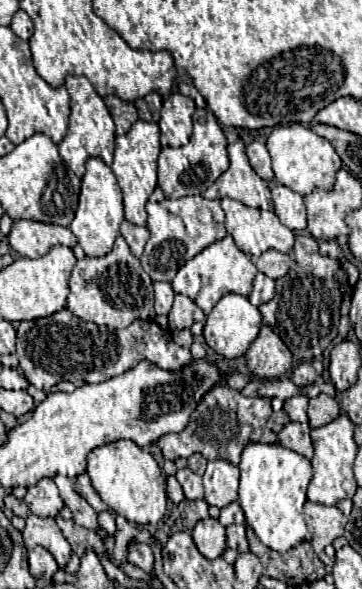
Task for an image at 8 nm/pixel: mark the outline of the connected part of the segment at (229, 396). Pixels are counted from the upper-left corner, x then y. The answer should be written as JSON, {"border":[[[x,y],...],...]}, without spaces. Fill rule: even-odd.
{"border":[[[227,384],[213,386],[205,398],[195,406],[189,424],[185,430],[177,434],[165,434],[157,440],[165,460],[189,458],[195,452],[201,452],[207,460],[227,460],[231,464],[239,464],[241,450],[249,442],[275,444],[277,434],[267,428],[267,420],[271,416],[271,400],[269,398],[247,398]]]}

